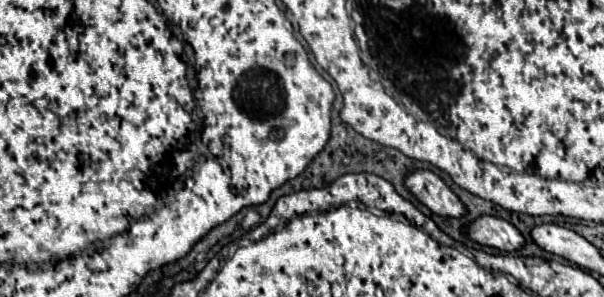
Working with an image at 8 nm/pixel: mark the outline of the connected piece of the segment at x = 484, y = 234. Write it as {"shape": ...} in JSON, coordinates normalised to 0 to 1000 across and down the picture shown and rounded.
{"shape":[[[798,724],[785,751],[778,751],[775,791],[778,791],[778,805],[791,811],[795,825],[821,832],[821,838],[841,845],[841,852],[858,845],[871,818],[868,791],[848,751],[815,731],[815,724]]]}

